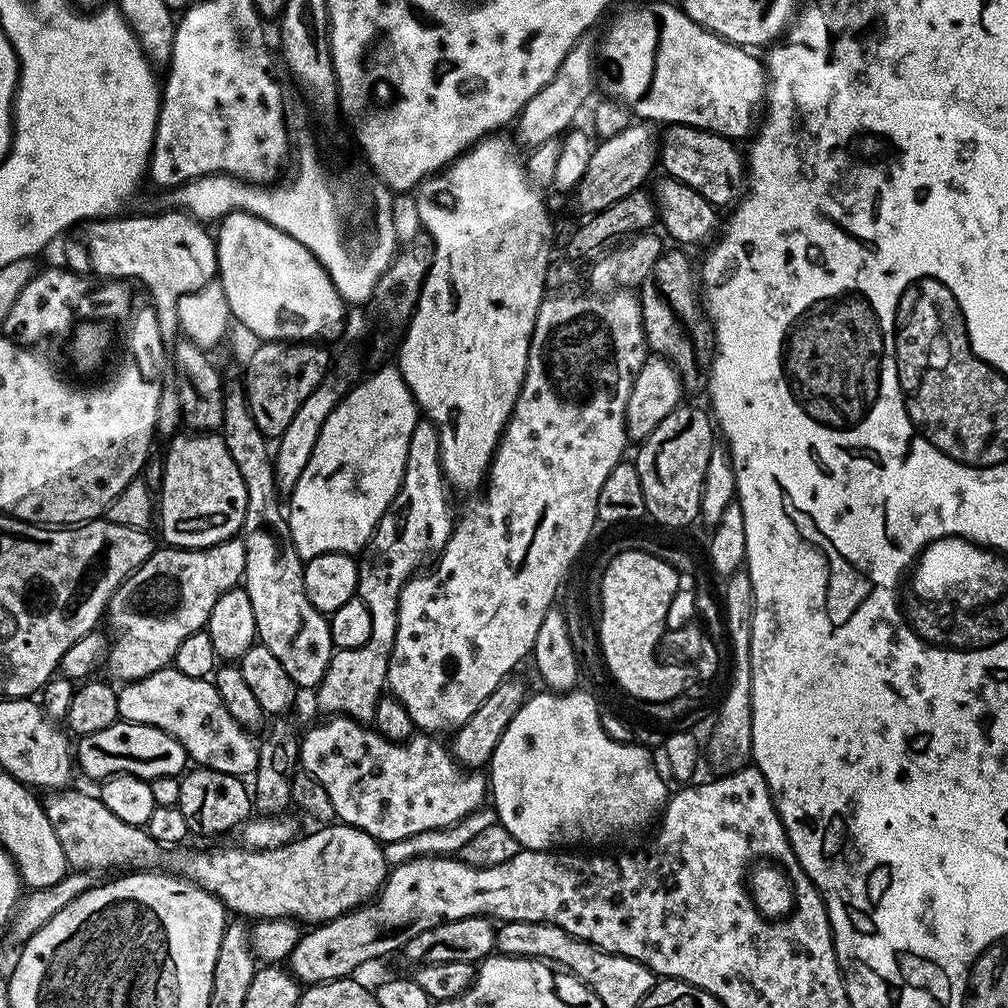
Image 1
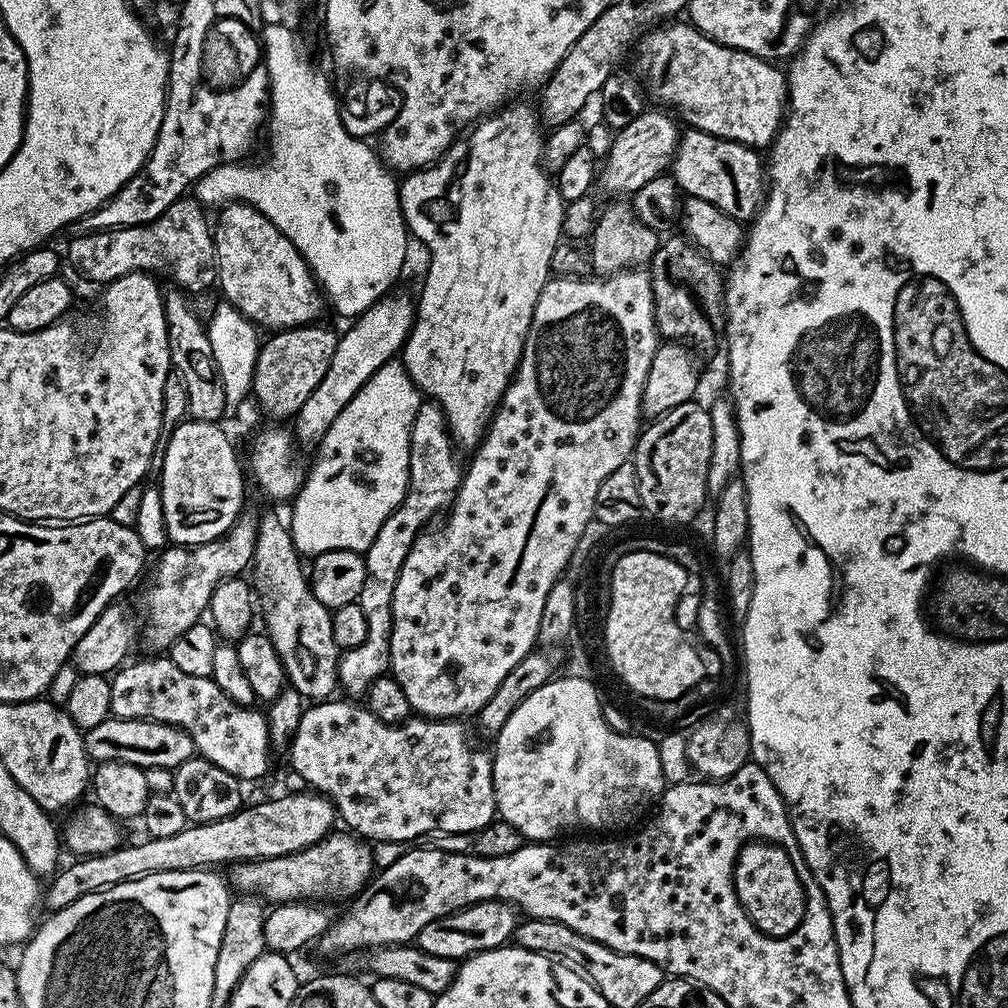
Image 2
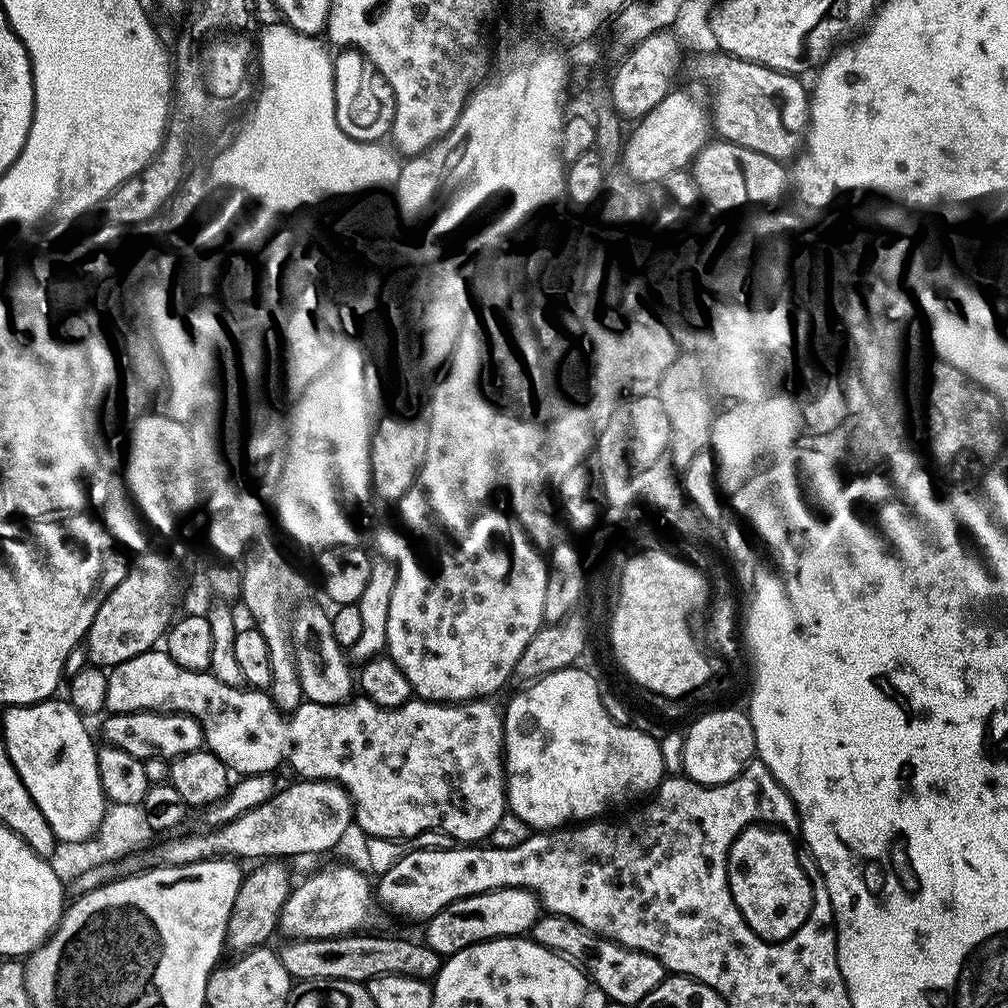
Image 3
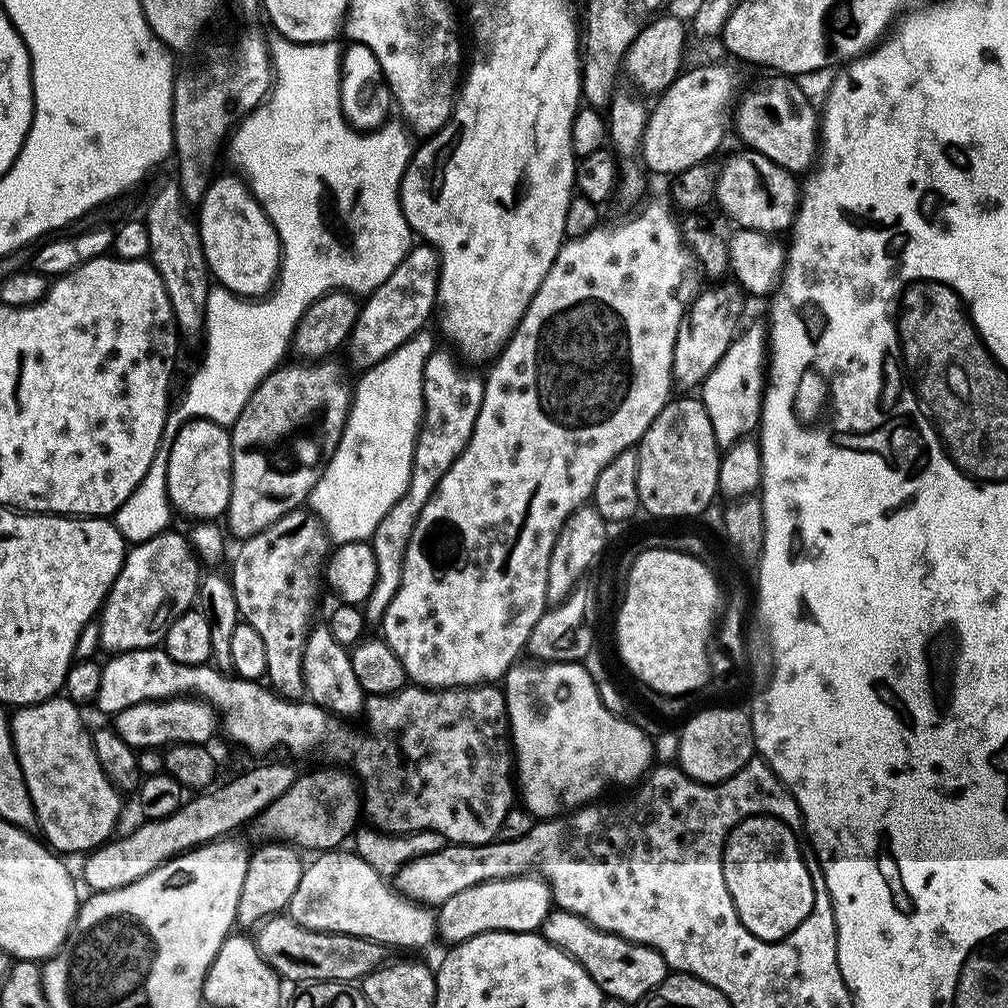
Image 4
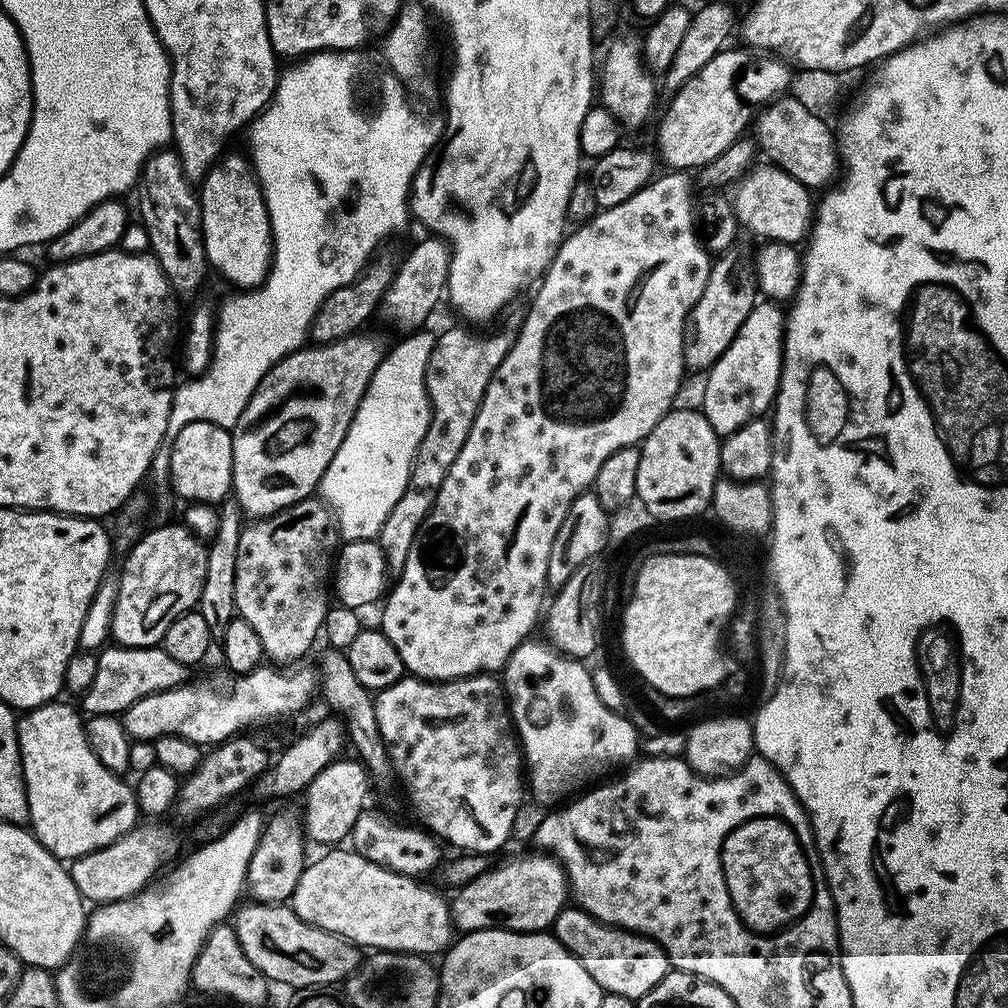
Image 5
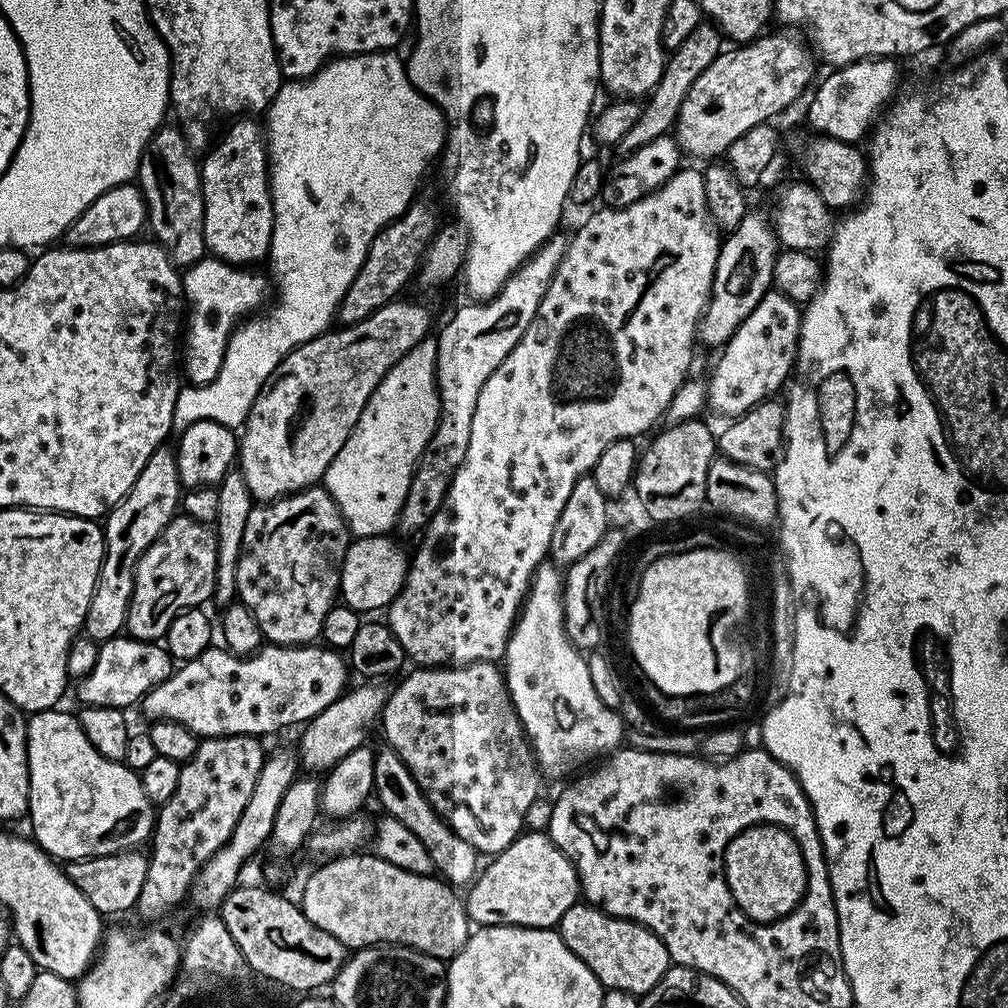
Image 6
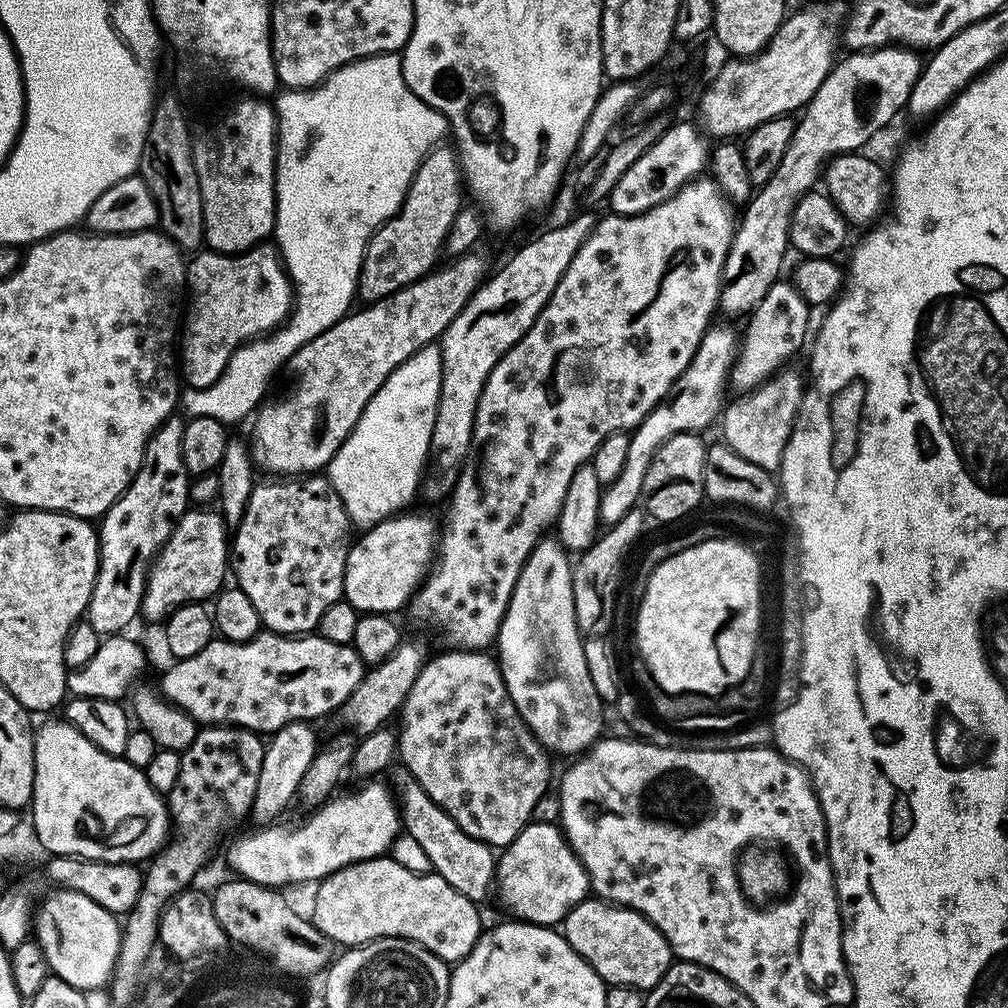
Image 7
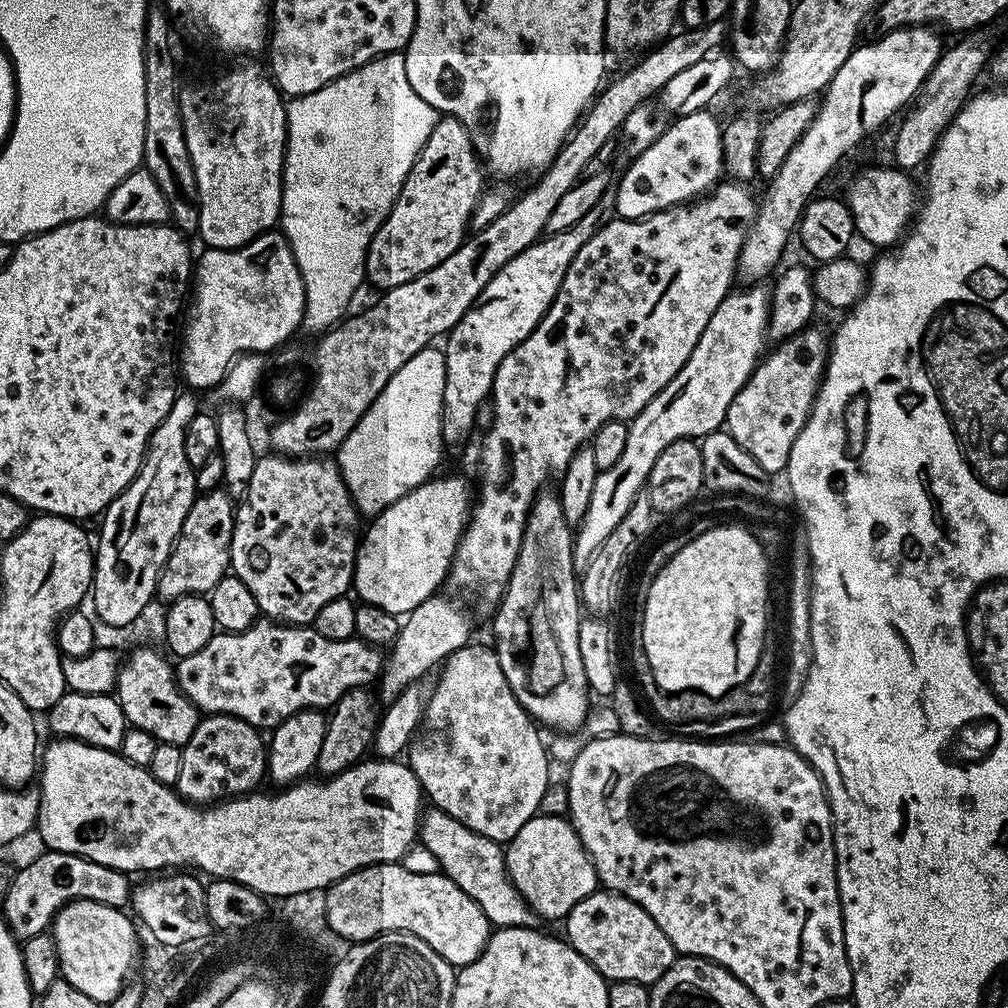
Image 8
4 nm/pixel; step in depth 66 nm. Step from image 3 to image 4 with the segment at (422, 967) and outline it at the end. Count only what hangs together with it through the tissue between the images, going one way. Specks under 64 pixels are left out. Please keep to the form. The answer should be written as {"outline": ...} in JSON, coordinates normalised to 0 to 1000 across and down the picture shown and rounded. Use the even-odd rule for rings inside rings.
{"outline":[[[285,907],[266,910],[253,922],[252,936],[263,954],[273,962],[275,968],[283,973],[357,974],[372,960],[378,959],[383,952],[381,949],[383,940],[380,937],[371,935],[367,931],[355,931],[338,925],[313,925],[307,921],[301,921]]]}

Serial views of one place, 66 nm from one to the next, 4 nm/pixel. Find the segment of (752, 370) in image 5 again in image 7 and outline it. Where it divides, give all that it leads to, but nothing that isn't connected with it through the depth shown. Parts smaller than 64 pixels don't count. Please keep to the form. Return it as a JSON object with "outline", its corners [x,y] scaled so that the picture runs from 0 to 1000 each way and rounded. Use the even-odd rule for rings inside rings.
{"outline":[[[775,276],[772,277],[768,280],[768,284],[764,284],[764,288],[760,288],[760,296],[756,296],[756,300],[752,300],[752,304],[750,305],[749,308],[741,314],[742,317],[742,322],[739,323],[738,329],[736,325],[736,332],[733,334],[732,337],[732,348],[730,351],[730,358],[726,361],[726,371],[724,374],[724,381],[727,386],[731,385],[732,388],[731,390],[734,391],[741,391],[746,388],[747,385],[750,385],[753,383],[753,381],[759,381],[761,377],[769,373],[771,369],[774,368],[775,365],[779,364],[783,360],[782,357],[785,355],[786,352],[789,351],[790,348],[793,347],[794,344],[797,343],[798,341],[798,336],[799,341],[800,338],[803,336],[804,333],[804,325],[802,329],[802,310],[804,310],[804,304],[803,302],[796,296],[796,292],[791,288],[790,283],[786,281],[785,277],[782,276]]]}

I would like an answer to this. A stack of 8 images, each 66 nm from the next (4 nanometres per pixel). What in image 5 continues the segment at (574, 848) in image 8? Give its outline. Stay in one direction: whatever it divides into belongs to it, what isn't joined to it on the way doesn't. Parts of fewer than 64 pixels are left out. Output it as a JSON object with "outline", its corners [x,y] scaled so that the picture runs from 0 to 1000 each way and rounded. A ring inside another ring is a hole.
{"outline":[[[532,847],[536,849],[512,849],[509,853],[504,853],[501,857],[485,860],[484,864],[478,866],[474,871],[470,871],[465,877],[457,877],[451,882],[452,890],[447,890],[446,900],[448,903],[448,916],[457,926],[473,925],[474,923],[482,923],[483,921],[495,921],[497,919],[504,921],[507,925],[539,925],[547,922],[549,915],[554,911],[554,907],[562,899],[562,894],[565,889],[563,879],[563,871],[560,868],[560,860],[547,847]]]}

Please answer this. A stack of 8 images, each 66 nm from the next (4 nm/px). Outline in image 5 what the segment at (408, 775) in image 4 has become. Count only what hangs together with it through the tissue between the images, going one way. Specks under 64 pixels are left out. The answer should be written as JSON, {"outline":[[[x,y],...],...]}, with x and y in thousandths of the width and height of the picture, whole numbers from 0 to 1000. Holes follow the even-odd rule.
{"outline":[[[107,641],[97,650],[97,665],[93,677],[81,688],[82,705],[87,710],[114,710],[123,707],[137,692],[164,687],[186,679],[188,674],[188,660],[169,653],[161,641],[154,643],[121,643]],[[402,669],[398,675],[391,677],[391,681],[380,683],[379,686],[372,688],[371,693],[375,724],[379,728],[381,738],[385,741],[389,758],[393,762],[393,769],[399,779],[399,786],[401,782],[414,812],[418,813],[416,816],[438,834],[445,833],[450,840],[456,841],[452,843],[459,843],[464,847],[489,847],[488,845],[494,844],[500,836],[505,836],[508,833],[510,808],[514,808],[514,800],[522,794],[522,759],[499,678],[488,669],[463,671],[460,675],[417,675],[413,671]]]}

